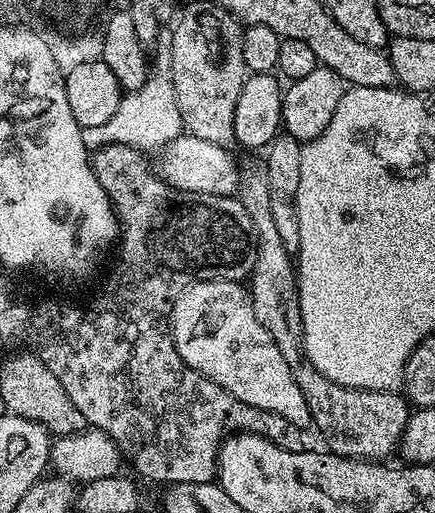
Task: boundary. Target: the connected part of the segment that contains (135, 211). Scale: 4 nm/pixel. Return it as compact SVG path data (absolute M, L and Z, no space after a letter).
M110 144L95 150L92 157L94 173L97 175L97 181L104 188L110 199L110 204L114 208L119 224L119 240L116 245L118 262L113 263L110 269L112 274L114 274L114 281L110 281L110 285L106 285L106 297L95 296L91 300L92 303L87 307L86 313L80 306L73 305L70 301L42 299L42 317L38 317L37 332L32 334L28 340L32 346L32 351L42 360L44 367L48 367L56 375L57 379L60 379L61 386L64 387L69 399L72 399L72 403L79 409L80 414L84 415L84 419L93 428L104 431L117 443L118 450L120 450L128 465L131 465L140 476L147 477L150 481L163 481L163 486L169 487L176 483L208 483L209 481L214 481L218 467L218 448L220 448L227 435L239 431L267 437L269 441L276 443L276 447L284 447L284 451L303 452L304 445L302 445L301 439L298 438L298 433L300 433L299 426L288 423L288 419L284 419L272 411L264 411L260 407L252 407L248 403L240 403L228 391L224 391L224 387L212 383L212 379L208 379L204 375L186 368L186 364L180 359L170 334L170 306L174 304L174 301L180 295L180 291L184 291L184 287L188 287L197 281L239 282L249 276L254 261L251 221L246 211L244 211L244 207L242 207L235 196L182 193L158 177L153 171L151 162L149 165L145 157L147 156L141 150L122 144Z

